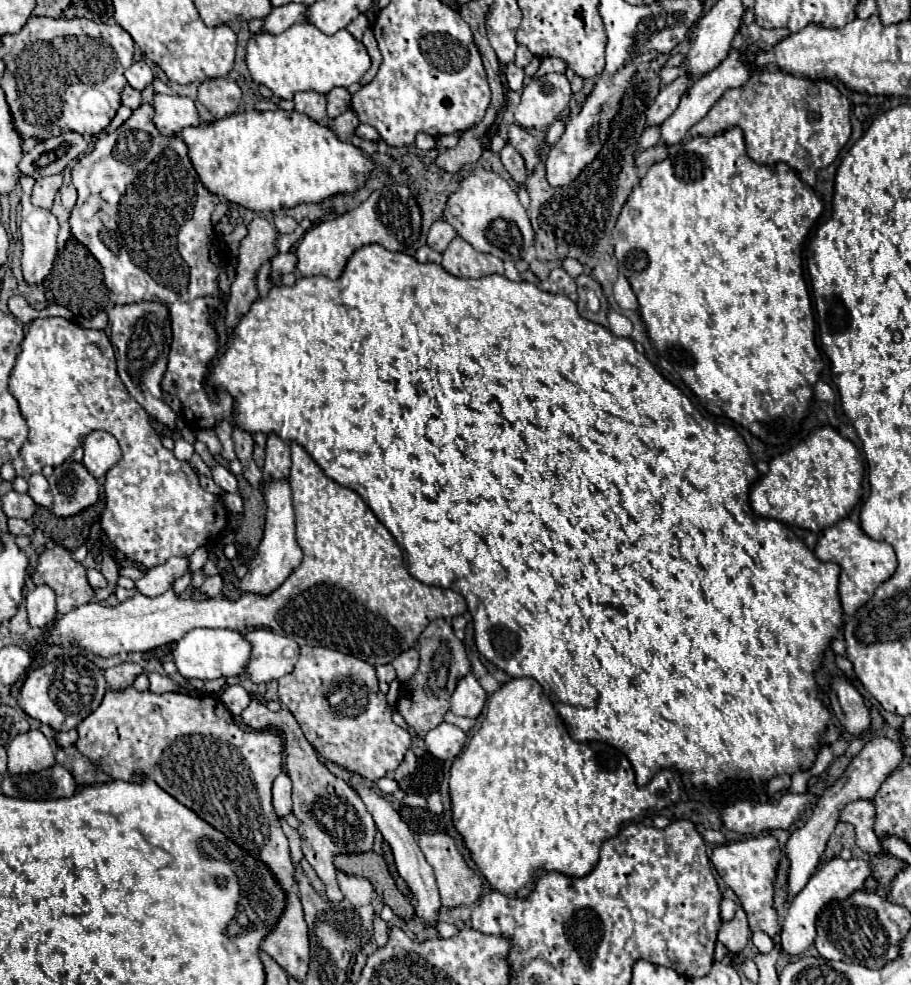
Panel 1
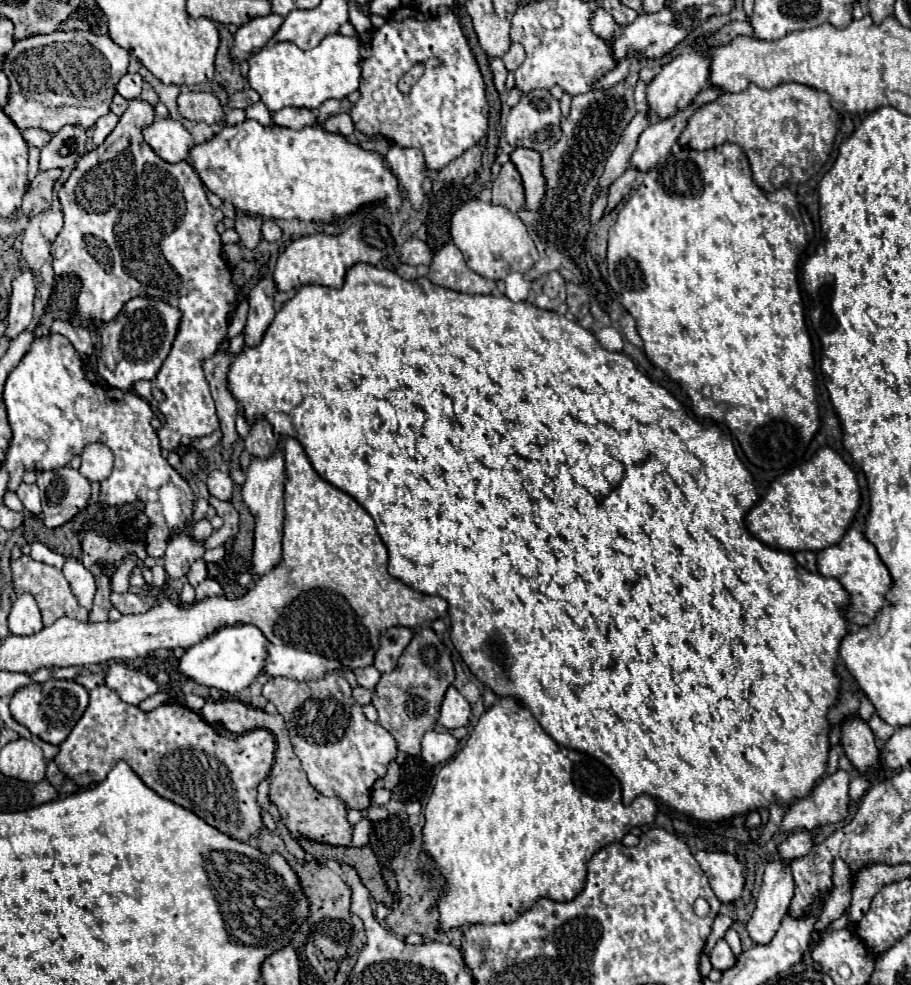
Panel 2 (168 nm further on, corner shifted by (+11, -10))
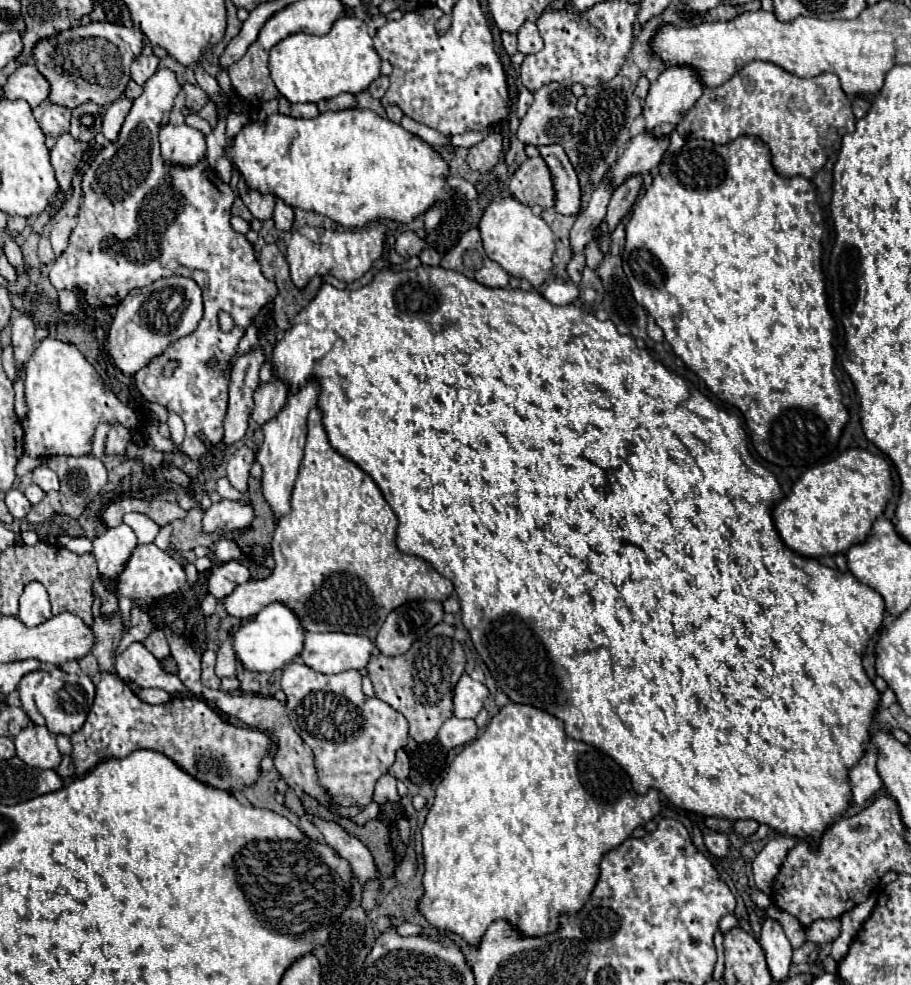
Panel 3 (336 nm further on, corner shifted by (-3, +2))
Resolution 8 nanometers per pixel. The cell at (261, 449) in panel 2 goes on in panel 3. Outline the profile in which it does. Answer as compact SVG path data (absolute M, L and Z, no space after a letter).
M274 376L268 384L260 384L254 392L252 418L262 426L284 408L286 398L288 398L288 386L280 378Z

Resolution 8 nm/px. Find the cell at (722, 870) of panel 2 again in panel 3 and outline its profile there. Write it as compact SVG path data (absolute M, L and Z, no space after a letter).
M718 832L706 834L706 836L704 836L704 846L706 846L706 850L708 850L710 854L714 854L714 856L724 856L724 854L728 852L728 838L726 838L724 834L718 834Z

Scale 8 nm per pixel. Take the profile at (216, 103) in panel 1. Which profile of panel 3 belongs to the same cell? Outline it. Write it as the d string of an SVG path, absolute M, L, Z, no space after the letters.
M184 84L182 90L184 90L184 94L186 94L186 108L188 108L188 110L194 110L194 114L196 114L196 112L206 104L206 100L208 100L206 92L204 92L200 86Z

